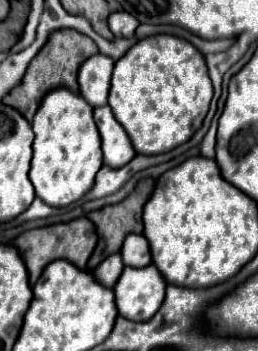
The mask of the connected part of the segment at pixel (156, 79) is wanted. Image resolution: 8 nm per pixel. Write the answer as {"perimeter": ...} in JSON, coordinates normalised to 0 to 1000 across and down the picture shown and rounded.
{"perimeter":[[[589,100],[543,111],[473,168],[450,174],[419,299],[473,362],[488,362],[519,430],[605,442],[705,413],[752,385],[806,322],[822,271],[829,259],[791,157],[721,111],[674,100]]]}

